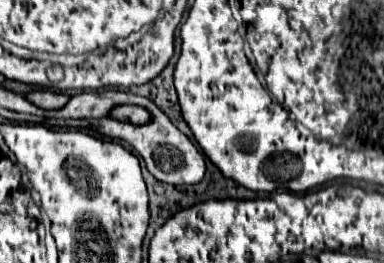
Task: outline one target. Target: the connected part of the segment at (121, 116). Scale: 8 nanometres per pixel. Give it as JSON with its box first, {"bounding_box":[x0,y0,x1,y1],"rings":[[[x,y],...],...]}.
{"bounding_box":[110,106,150,124],"rings":[[[120,106],[120,108],[114,108],[110,116],[116,118],[116,120],[130,122],[130,124],[146,124],[146,122],[150,122],[150,112],[146,112],[144,108],[138,108],[138,106]]]}

